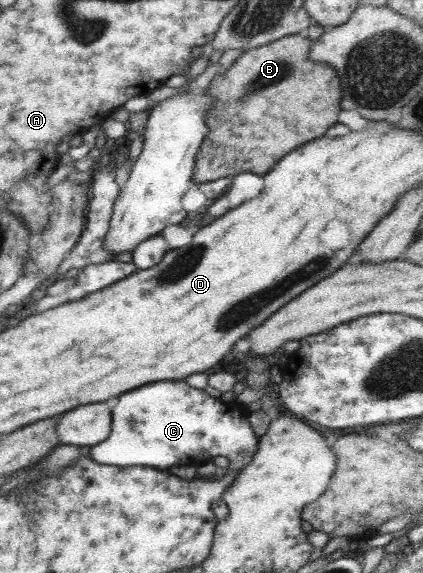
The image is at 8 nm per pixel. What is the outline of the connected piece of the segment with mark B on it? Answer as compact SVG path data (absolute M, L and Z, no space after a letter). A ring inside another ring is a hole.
M293 34L242 52L224 71L221 83L204 90L211 98L204 114L208 131L200 152L195 156L192 184L238 173L263 176L277 159L301 143L321 137L323 131L335 123L341 97L338 77L331 66L308 59L310 44L307 37ZM287 125L293 125L297 133L287 133Z

